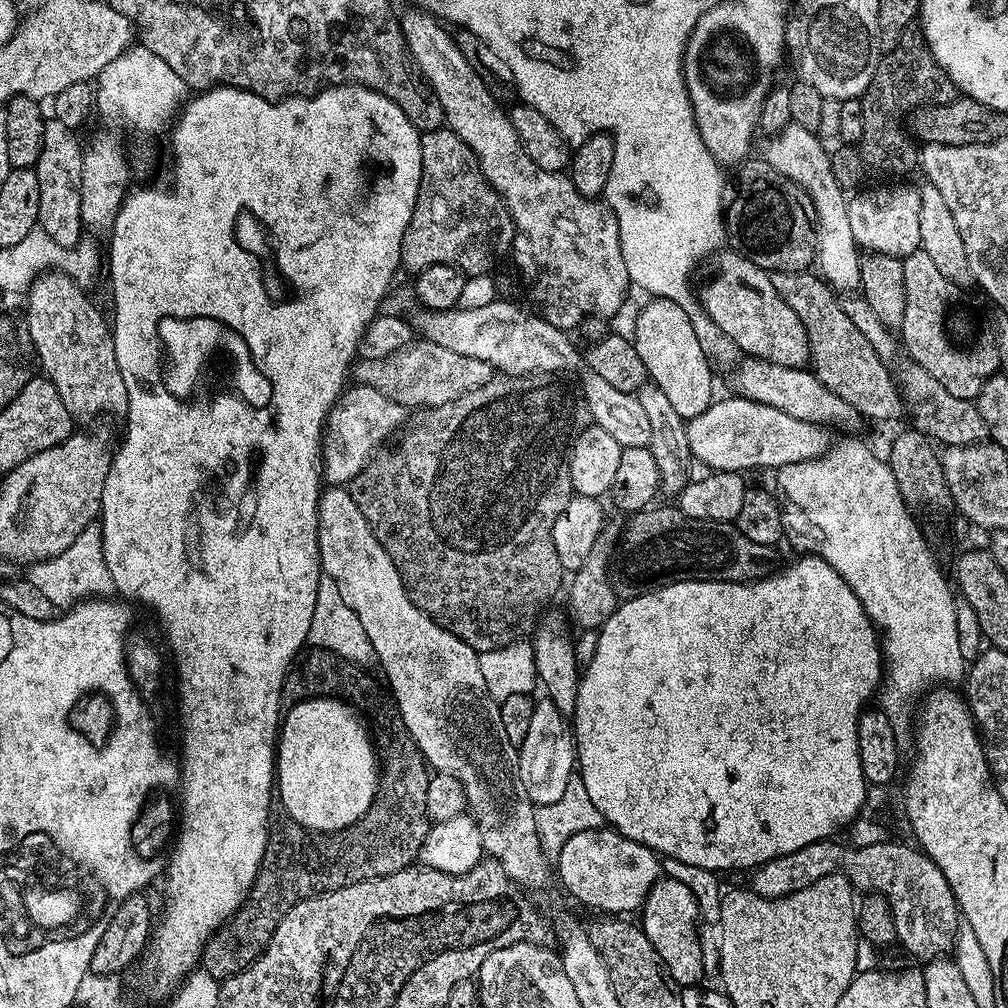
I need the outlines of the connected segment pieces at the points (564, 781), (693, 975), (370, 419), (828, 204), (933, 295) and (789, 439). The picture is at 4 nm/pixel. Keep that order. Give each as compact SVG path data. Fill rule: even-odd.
M537 699L526 738L519 746L518 778L522 778L522 786L536 806L558 802L574 780L574 769L577 767L574 728L569 721L568 724L564 721L564 716L565 713L552 699Z
M671 878L661 879L644 901L642 915L646 938L650 938L666 970L670 970L672 983L681 989L699 985L699 980L704 976L704 948L700 945L700 932L696 929L696 923L700 920L702 909L690 886Z
M368 385L352 386L343 393L342 402L337 402L328 411L322 431L322 480L328 486L347 486L367 466L374 455L374 447L385 432L406 417L404 406L389 400L378 390Z
M793 123L785 125L776 139L778 140L773 144L772 149L766 153L766 159L770 166L774 166L774 170L778 170L778 174L790 178L790 182L797 184L810 198L812 214L816 222L816 260L818 268L820 264L819 275L833 289L852 288L853 285L860 288L860 257L862 252L854 238L854 230L850 230L849 197L844 196L844 188L840 185L839 178L836 177L837 169L832 163L830 152L824 149L826 147L825 141L816 132L811 132Z
M917 250L903 257L903 261L906 308L899 331L907 355L955 398L975 401L985 378L1000 367L1000 355L995 343L980 344L976 348L972 324L960 309L960 292L956 289L959 287L946 278L946 274L938 271L930 254Z
M740 394L733 400L719 400L711 403L704 413L687 421L689 449L697 461L700 459L705 464L705 469L741 474L748 474L751 468L778 470L787 464L820 456L829 447L830 440L824 437L826 432L821 425L795 420L790 418L790 414L779 412L777 408L759 404L756 400L749 400Z

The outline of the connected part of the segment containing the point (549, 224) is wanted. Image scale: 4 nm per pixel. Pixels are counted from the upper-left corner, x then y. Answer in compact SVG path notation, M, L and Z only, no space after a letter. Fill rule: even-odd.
M412 10L402 22L404 43L415 67L417 64L424 71L424 76L432 87L431 95L442 106L447 127L456 132L458 138L466 142L466 146L470 146L482 166L482 174L486 174L493 190L504 199L504 205L508 207L512 225L516 227L510 256L511 259L516 259L516 268L524 279L524 288L528 291L529 298L532 299L531 307L551 326L563 330L579 329L588 316L612 318L623 306L628 288L630 289L616 215L607 203L583 196L567 175L547 172L534 163L530 154L526 154L509 113L503 112L499 102L492 97L493 89L482 82L475 73L475 68L463 57L453 33L448 33L443 27L447 28L437 17L423 10Z

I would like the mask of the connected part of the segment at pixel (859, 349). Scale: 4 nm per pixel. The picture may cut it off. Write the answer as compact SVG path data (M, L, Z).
M811 271L769 272L768 277L774 290L778 290L782 302L786 302L786 306L790 306L790 310L794 310L794 314L798 314L798 318L806 330L810 358L814 364L816 362L814 365L816 379L819 380L824 376L823 384L830 390L834 390L834 394L838 394L838 398L846 398L846 402L850 402L852 406L859 409L863 417L870 416L874 420L892 420L896 415L900 416L902 412L900 392L892 380L889 368L878 358L873 346L870 346L870 342L866 340L861 331L847 318L845 311L839 305L836 292L819 275L813 274Z

